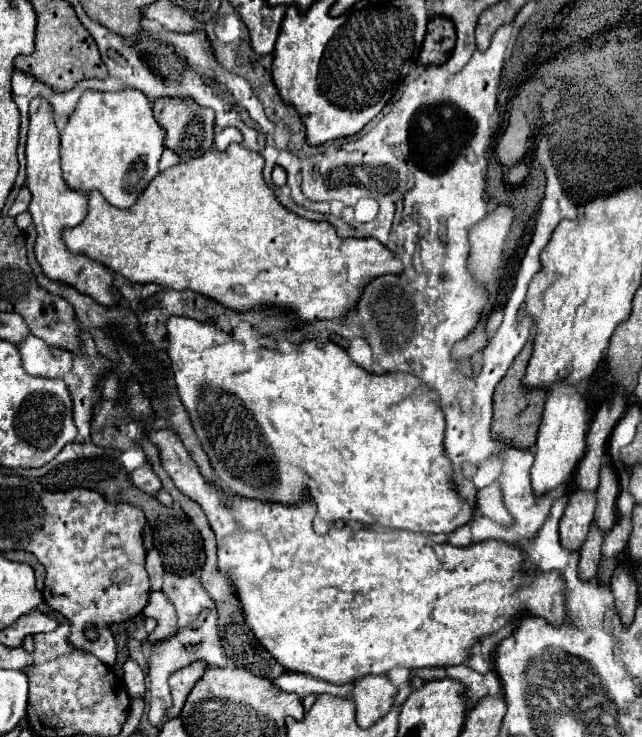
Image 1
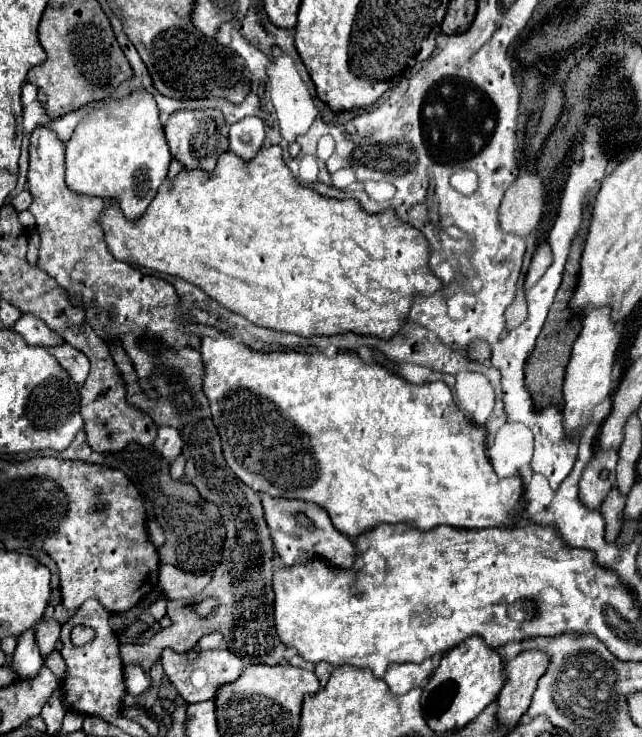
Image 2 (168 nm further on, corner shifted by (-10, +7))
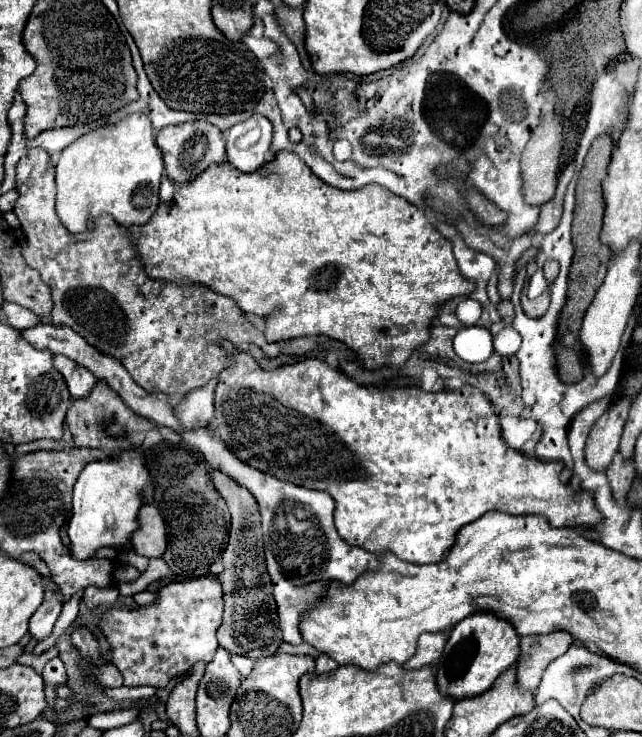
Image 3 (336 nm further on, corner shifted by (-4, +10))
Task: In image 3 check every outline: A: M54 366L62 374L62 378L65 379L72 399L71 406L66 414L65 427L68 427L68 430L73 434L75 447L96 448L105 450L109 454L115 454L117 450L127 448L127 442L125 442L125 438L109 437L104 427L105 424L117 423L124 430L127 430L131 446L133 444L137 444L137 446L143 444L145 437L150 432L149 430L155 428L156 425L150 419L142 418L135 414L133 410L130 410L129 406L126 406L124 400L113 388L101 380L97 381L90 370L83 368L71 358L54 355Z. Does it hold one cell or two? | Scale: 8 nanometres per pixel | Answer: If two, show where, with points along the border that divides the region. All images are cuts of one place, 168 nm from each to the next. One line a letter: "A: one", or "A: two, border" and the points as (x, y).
A: two, border (97, 381), (87, 395), (72, 399)

